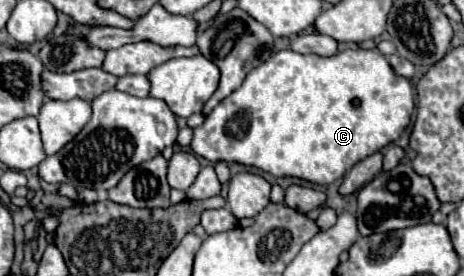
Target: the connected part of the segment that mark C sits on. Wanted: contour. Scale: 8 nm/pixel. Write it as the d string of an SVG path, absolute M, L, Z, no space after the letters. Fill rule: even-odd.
M348 48L348 50L336 52L334 56L314 56L314 54L298 54L298 52L292 52L292 50L280 50L280 52L272 54L270 60L266 60L258 68L250 70L248 76L244 78L242 86L238 90L234 90L228 98L224 98L206 116L206 120L202 122L202 126L198 126L194 130L194 138L192 138L190 150L194 154L204 156L210 162L218 162L218 160L240 162L240 164L256 166L256 168L260 168L264 172L270 172L270 174L274 174L278 178L280 176L294 176L294 178L302 178L302 180L308 180L308 182L314 182L314 184L332 184L338 178L342 178L354 164L358 164L360 160L364 160L366 156L370 156L374 152L380 152L386 144L398 140L400 134L402 134L402 130L410 124L412 110L414 110L414 88L412 88L410 80L404 78L404 76L394 74L392 66L388 64L388 60L378 50L362 50L362 48L352 50L352 48ZM354 98L360 100L360 106L356 110L354 110L354 102L352 102Z

